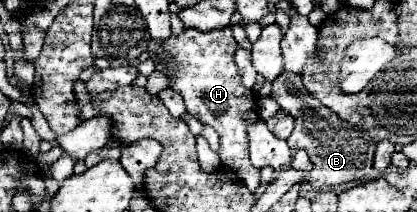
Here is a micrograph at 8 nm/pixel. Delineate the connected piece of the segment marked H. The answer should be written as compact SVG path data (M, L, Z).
M231 28L199 32L185 30L177 38L171 36L169 42L149 40L149 56L155 62L157 70L165 70L165 74L173 74L173 90L179 92L185 100L187 112L195 116L201 124L213 126L221 138L219 158L225 166L233 168L237 176L249 186L249 190L259 188L259 170L249 160L249 140L247 130L257 122L255 104L247 104L247 108L239 110L239 102L257 102L253 90L247 90L241 84L241 74L235 64L237 42L231 34Z

